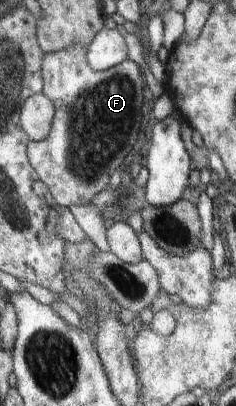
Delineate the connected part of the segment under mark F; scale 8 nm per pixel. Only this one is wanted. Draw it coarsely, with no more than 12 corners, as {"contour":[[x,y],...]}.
{"contour":[[46,53],[54,104],[27,158],[56,205],[110,186],[148,98],[132,60]]}

